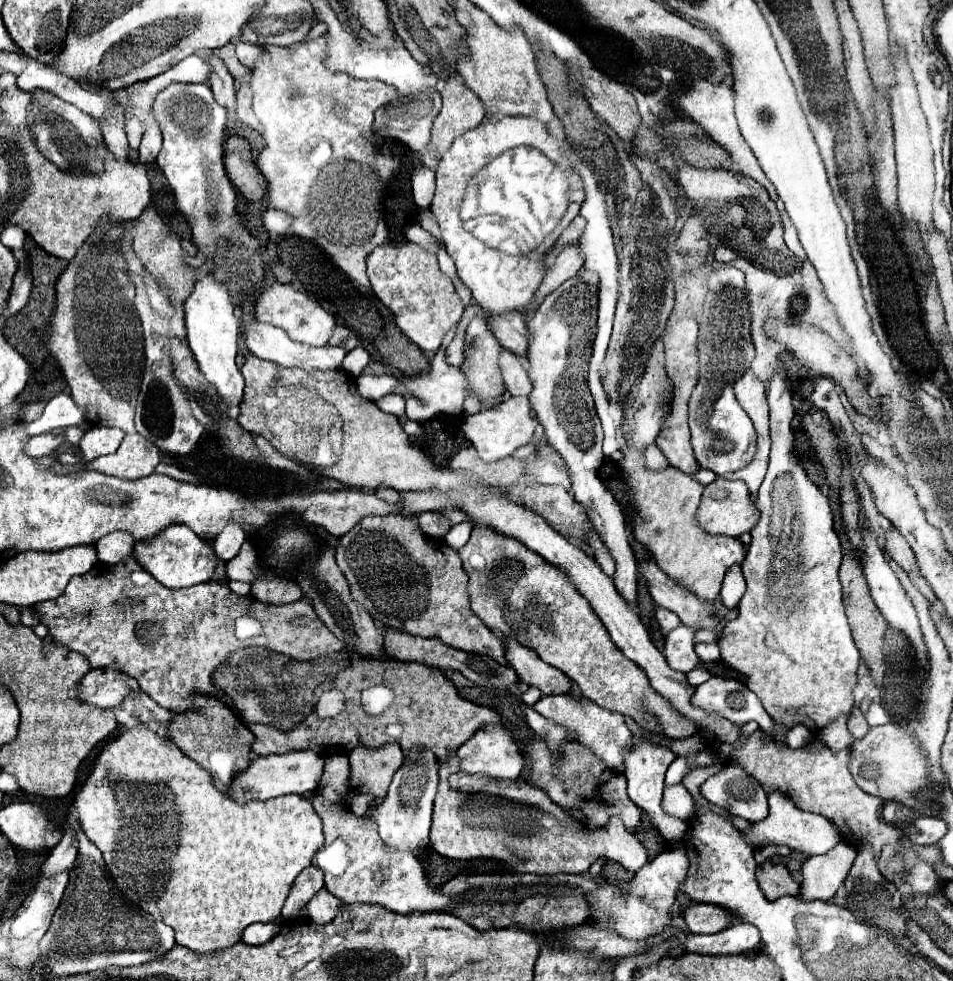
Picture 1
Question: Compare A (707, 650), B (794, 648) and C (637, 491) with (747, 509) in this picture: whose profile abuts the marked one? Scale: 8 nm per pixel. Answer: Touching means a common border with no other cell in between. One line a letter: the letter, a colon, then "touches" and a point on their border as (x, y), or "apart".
A: apart
B: touches (759, 514)
C: touches (703, 527)

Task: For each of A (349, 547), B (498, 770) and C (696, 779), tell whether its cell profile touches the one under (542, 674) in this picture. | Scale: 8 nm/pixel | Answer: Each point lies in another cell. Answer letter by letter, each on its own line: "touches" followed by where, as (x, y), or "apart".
A: touches (505, 653)
B: apart
C: apart

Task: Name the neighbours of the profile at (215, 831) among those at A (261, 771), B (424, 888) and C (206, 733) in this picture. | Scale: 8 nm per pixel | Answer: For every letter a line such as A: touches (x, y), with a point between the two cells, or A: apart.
A: touches (261, 799)
B: touches (321, 824)
C: touches (196, 762)

